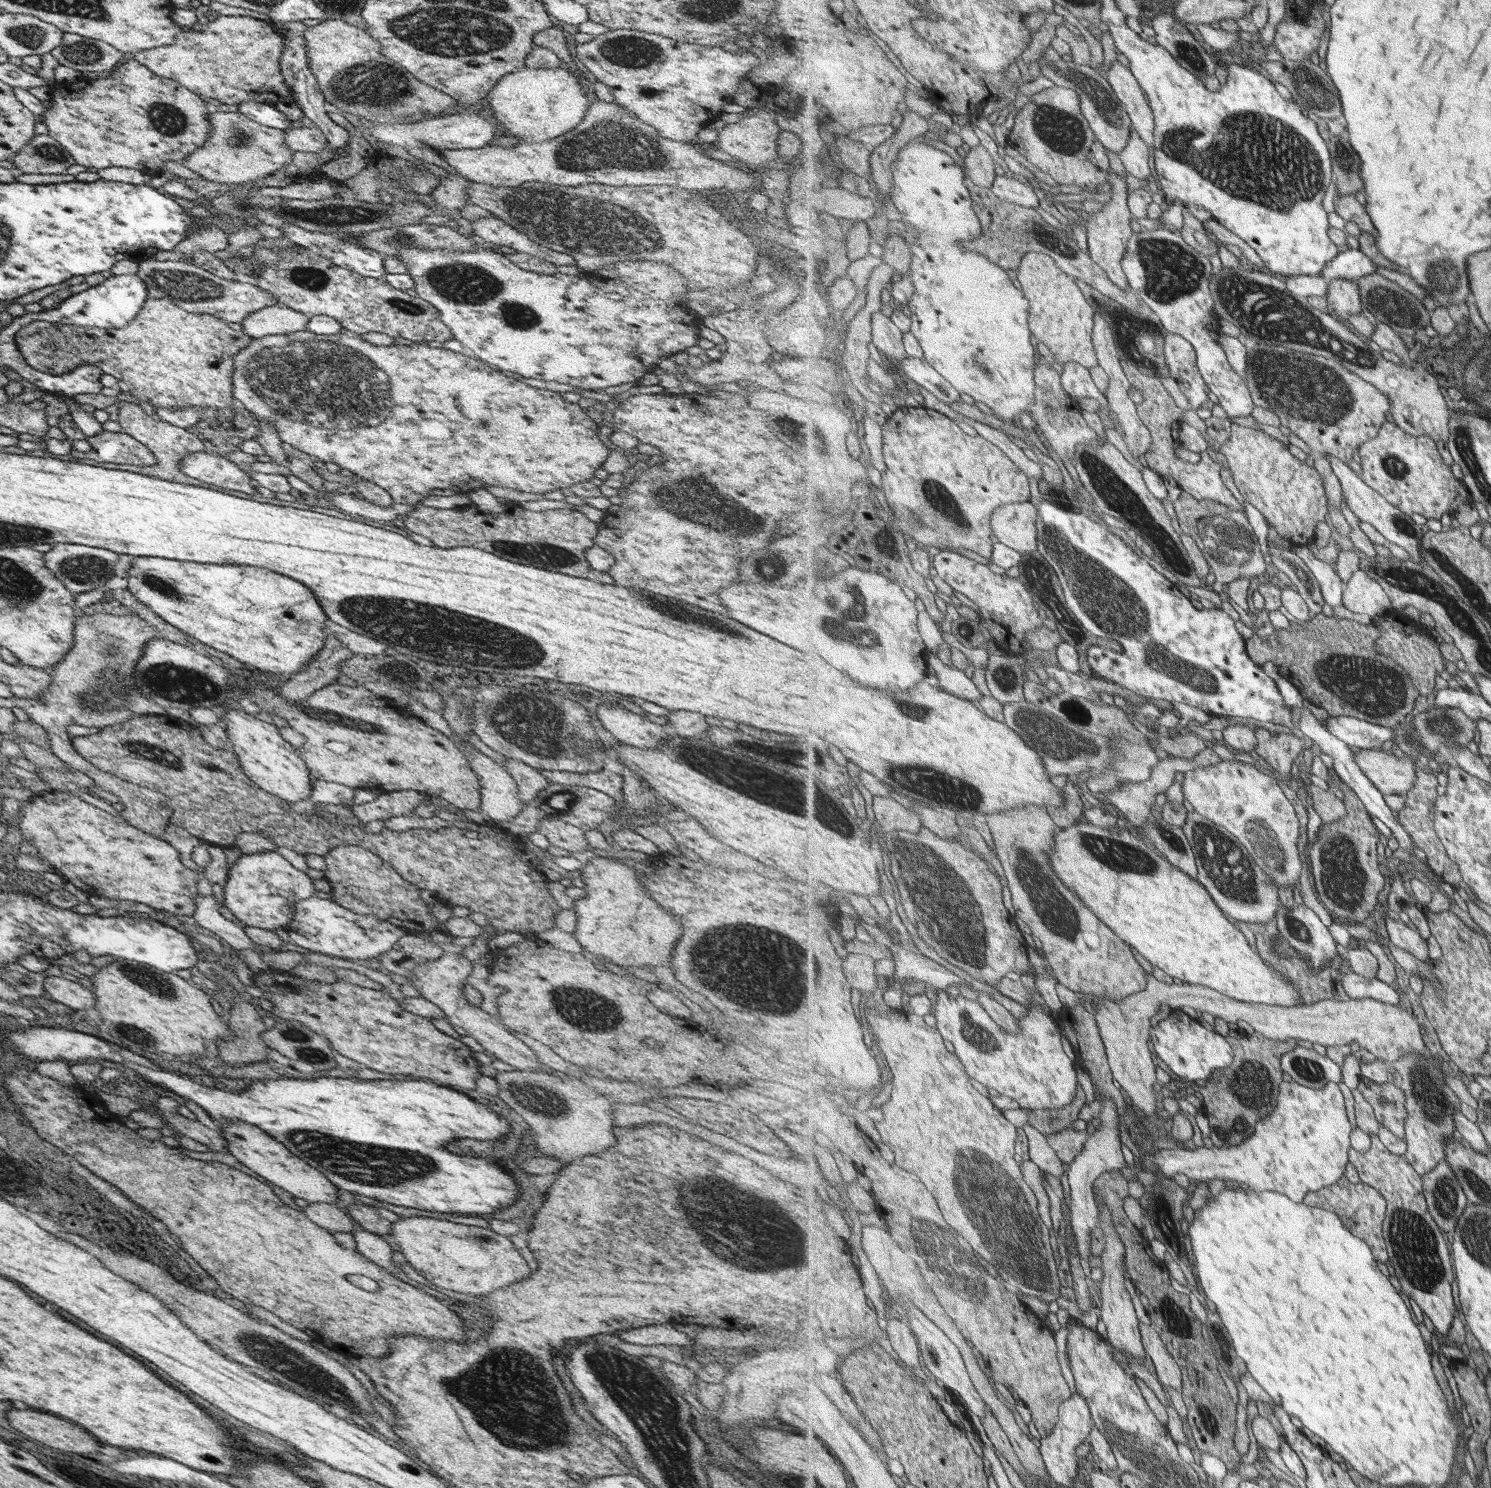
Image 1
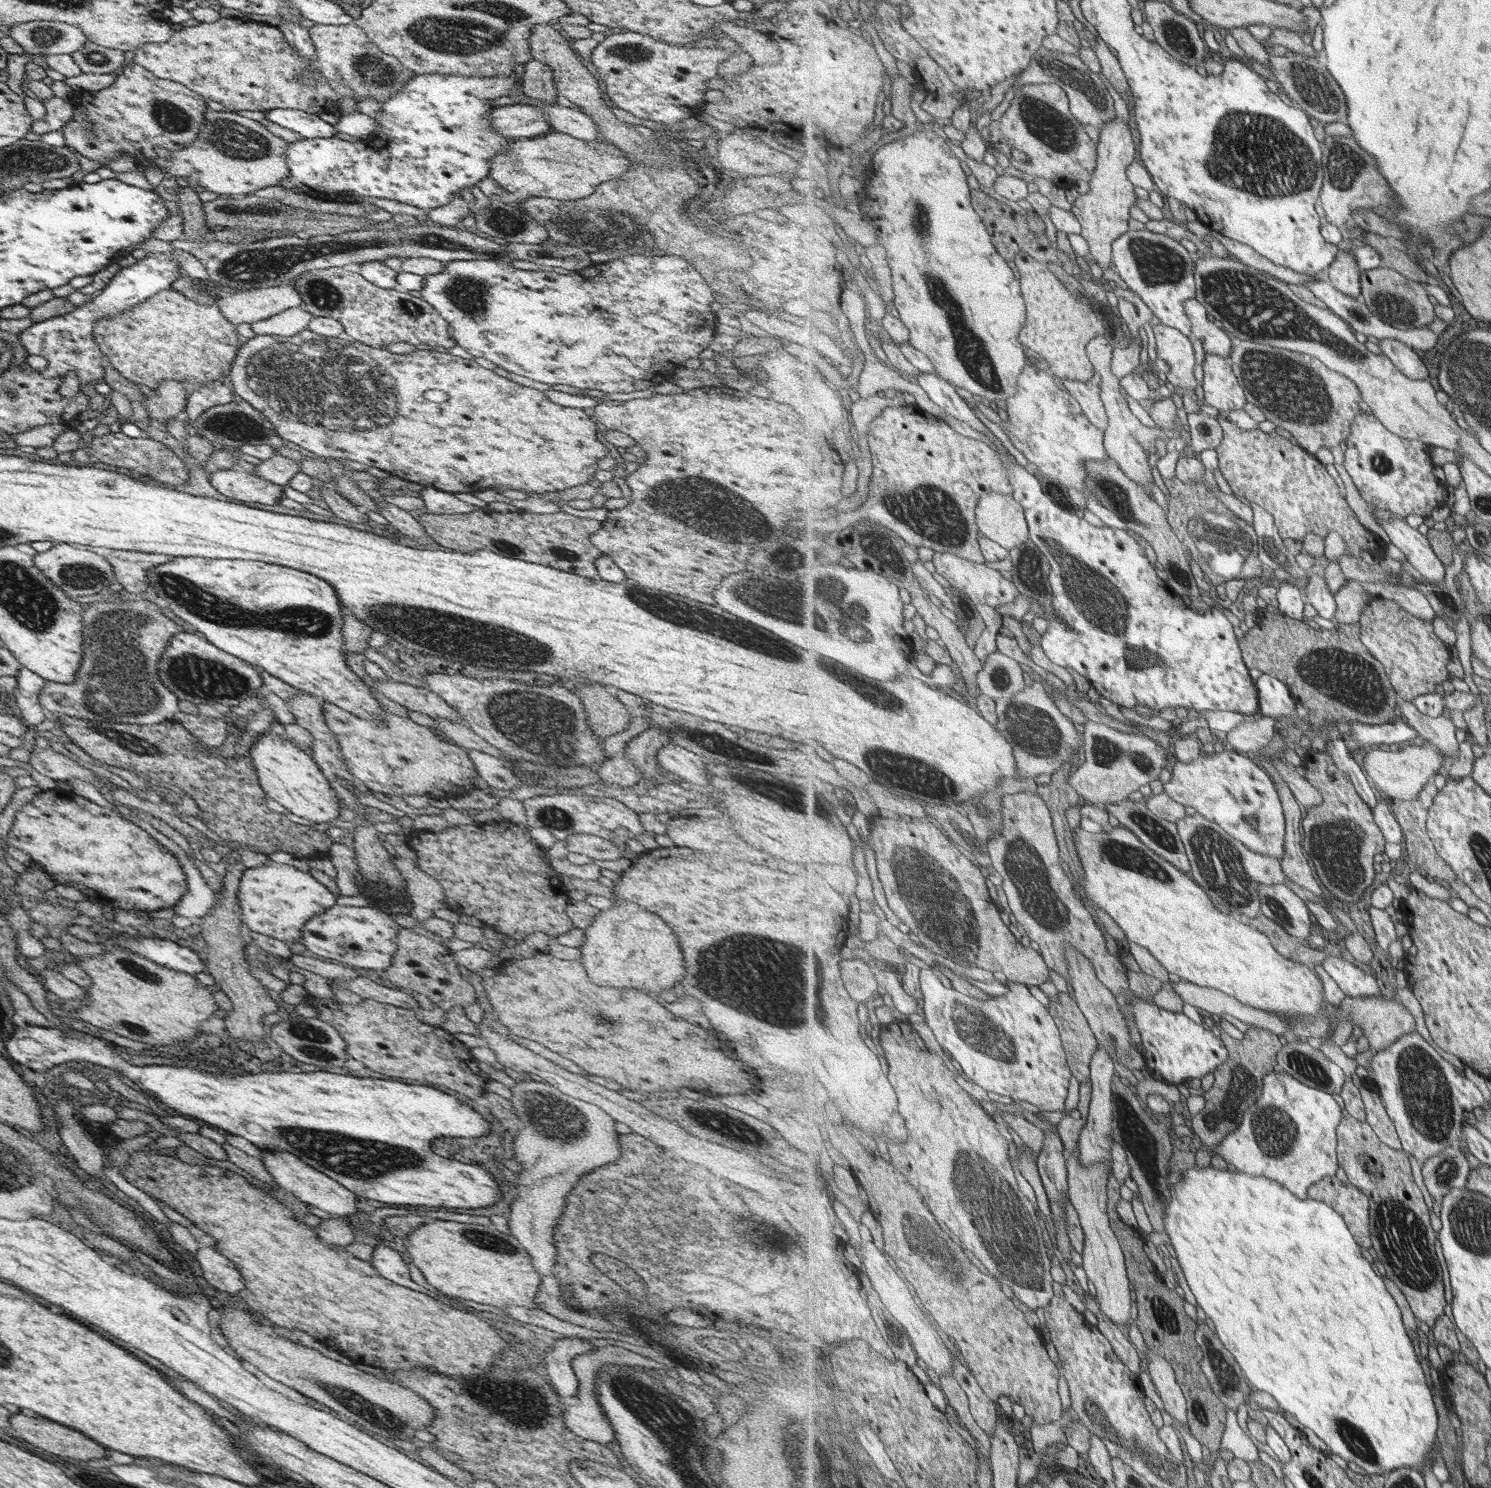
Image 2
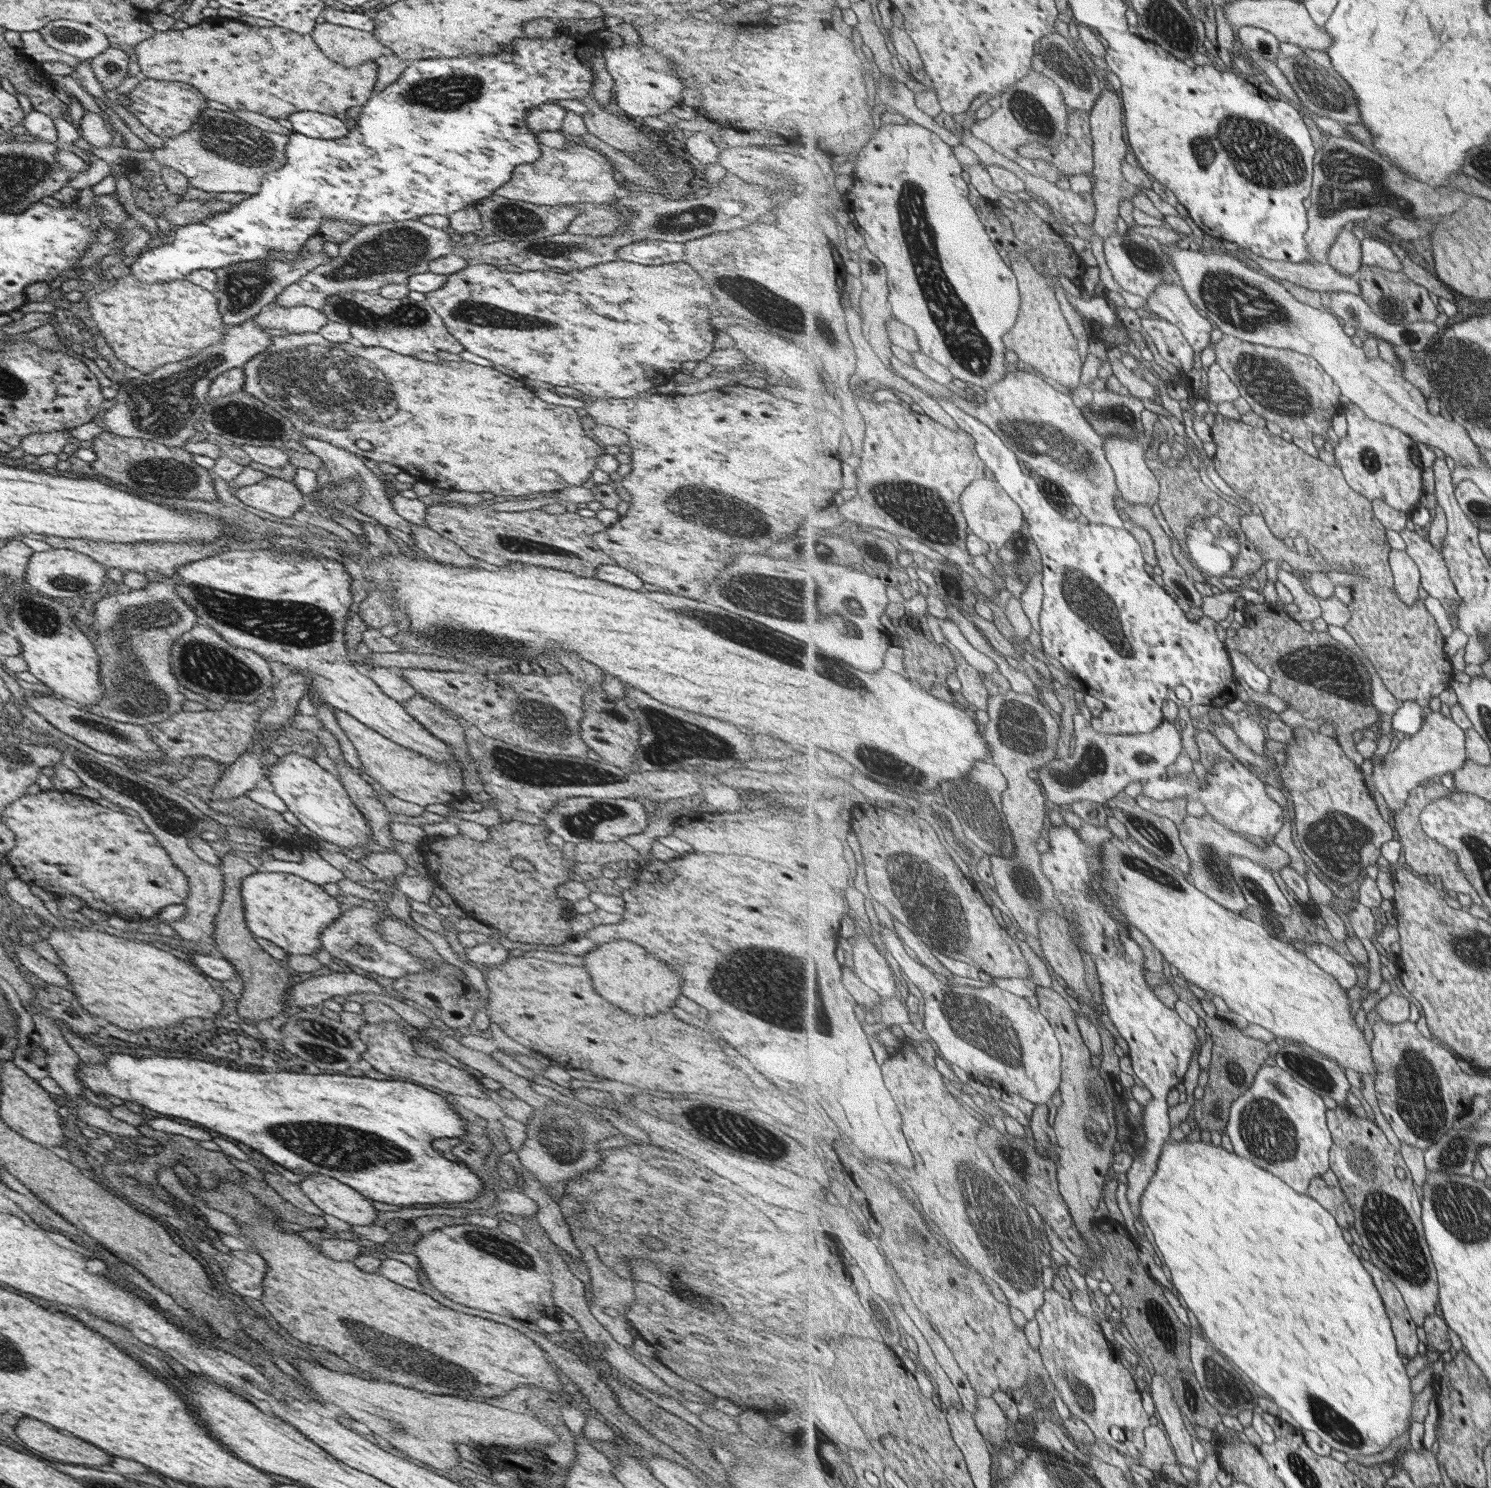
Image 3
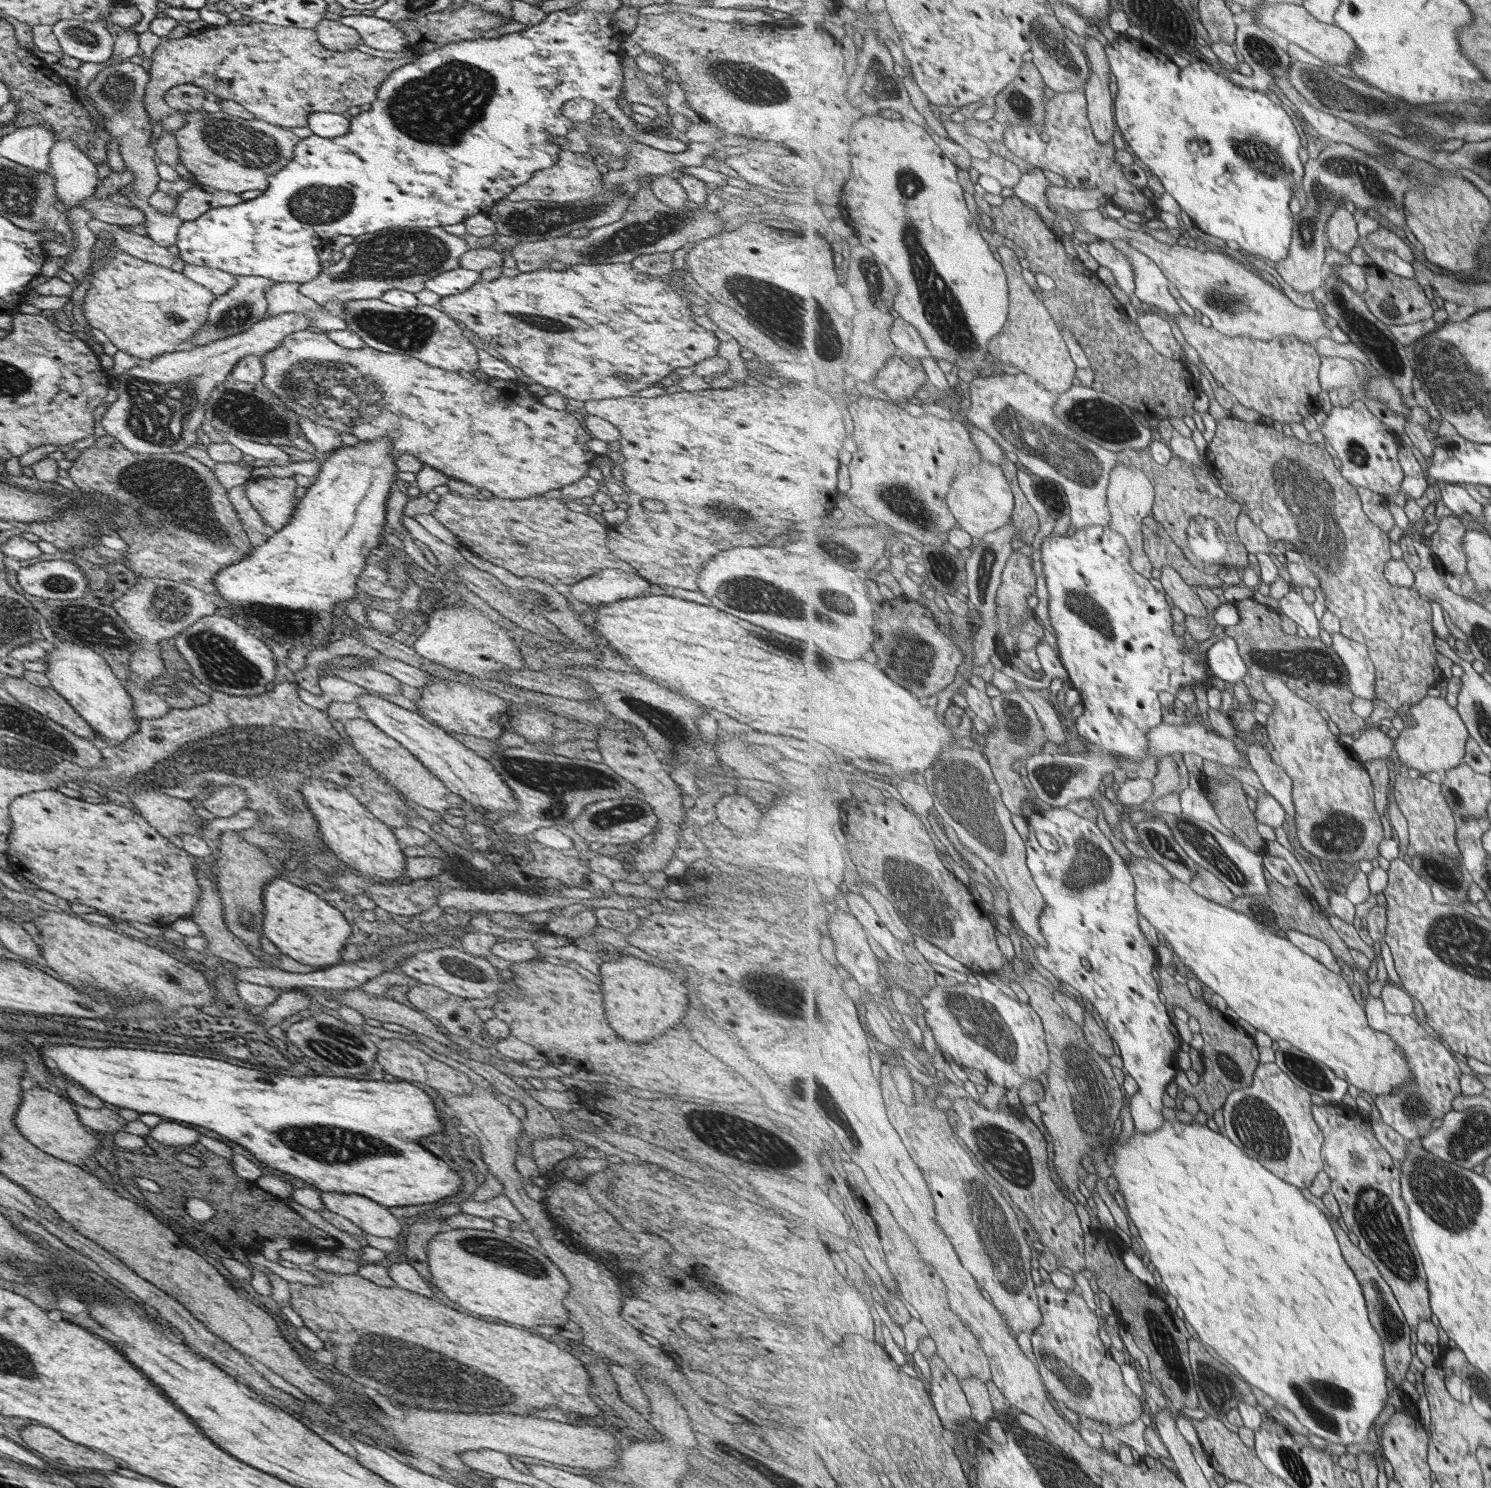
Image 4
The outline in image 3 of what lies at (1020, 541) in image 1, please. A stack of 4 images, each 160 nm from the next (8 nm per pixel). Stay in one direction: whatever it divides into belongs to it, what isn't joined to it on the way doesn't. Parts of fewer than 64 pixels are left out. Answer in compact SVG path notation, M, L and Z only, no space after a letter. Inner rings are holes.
M979 478L964 490L961 495L961 512L967 520L970 533L979 536L997 548L1003 548L1012 540L1012 537L1024 528L1025 521L1021 507L1003 490L995 479Z

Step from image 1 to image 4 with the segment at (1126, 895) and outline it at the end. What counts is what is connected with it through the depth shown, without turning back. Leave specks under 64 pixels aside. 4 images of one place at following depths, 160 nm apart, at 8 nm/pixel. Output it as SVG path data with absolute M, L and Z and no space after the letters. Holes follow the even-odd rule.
M1132 856L1131 864L1128 864L1129 870L1133 874L1133 879L1136 882L1136 897L1137 897L1137 909L1140 914L1145 917L1148 922L1164 936L1172 947L1172 951L1178 956L1178 958L1196 975L1197 979L1201 981L1204 986L1219 994L1223 999L1228 1002L1228 1006L1243 1020L1250 1023L1255 1029L1265 1031L1272 1040L1287 1040L1291 1045L1303 1050L1307 1054L1310 1054L1315 1060L1324 1062L1329 1068L1335 1071L1343 1080L1346 1080L1349 1084L1354 1085L1357 1089L1365 1090L1372 1096L1393 1094L1401 1087L1410 1083L1411 1077L1414 1075L1410 1071L1408 1060L1404 1050L1391 1038L1391 1035L1385 1034L1380 1030L1373 1030L1367 1022L1367 1014L1365 1014L1365 1008L1361 1006L1361 1003L1357 1002L1357 998L1353 996L1353 990L1349 986L1349 982L1345 978L1341 978L1341 975L1333 972L1329 967L1325 966L1322 962L1313 958L1313 955L1307 954L1304 950L1301 950L1296 944L1293 944L1287 936L1282 938L1274 933L1271 928L1265 927L1257 919L1249 918L1241 912L1235 912L1228 906L1212 902L1204 896L1201 896L1190 883L1179 881L1179 878L1171 875L1171 872L1156 862L1156 860L1139 858L1139 856Z

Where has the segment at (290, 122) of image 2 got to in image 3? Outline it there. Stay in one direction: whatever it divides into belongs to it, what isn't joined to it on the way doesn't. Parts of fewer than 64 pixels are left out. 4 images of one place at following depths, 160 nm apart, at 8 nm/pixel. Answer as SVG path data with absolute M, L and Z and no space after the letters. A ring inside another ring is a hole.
M297 111L286 116L293 133L309 138L334 139L343 138L348 133L345 124L334 115L313 111Z

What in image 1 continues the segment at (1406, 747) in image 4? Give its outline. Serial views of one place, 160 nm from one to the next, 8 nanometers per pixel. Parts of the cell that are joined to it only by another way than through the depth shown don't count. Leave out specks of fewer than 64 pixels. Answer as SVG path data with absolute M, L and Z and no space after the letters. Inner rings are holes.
M1359 748L1354 757L1361 770L1384 795L1406 796L1417 780L1417 764L1423 763L1413 761L1396 750L1384 752L1380 748Z

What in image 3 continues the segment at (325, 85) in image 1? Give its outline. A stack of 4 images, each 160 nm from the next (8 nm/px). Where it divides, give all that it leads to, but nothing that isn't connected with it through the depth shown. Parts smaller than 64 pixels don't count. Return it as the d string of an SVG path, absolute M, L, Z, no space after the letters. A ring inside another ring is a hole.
M328 23L316 24L310 32L312 41L331 62L344 68L353 68L377 56L389 56L392 50L385 48L367 31Z

